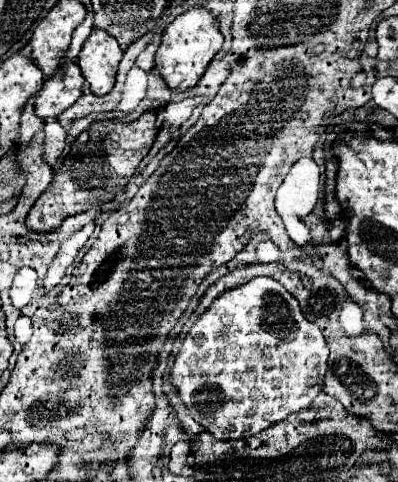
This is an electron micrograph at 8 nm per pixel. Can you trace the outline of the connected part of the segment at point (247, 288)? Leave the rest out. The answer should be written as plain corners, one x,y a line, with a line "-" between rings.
259,276
243,286
235,286
235,290
219,294
193,322
191,330
183,336
183,346
175,356
167,380
177,388
181,402
195,422
219,440
237,440
255,436
259,430
307,408
323,390
327,356
329,348
319,326
303,316
297,298
277,280

